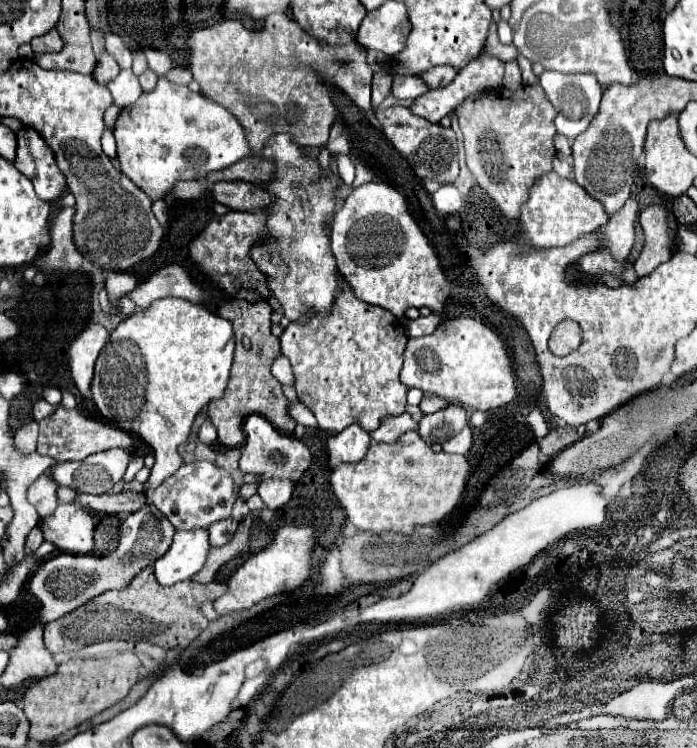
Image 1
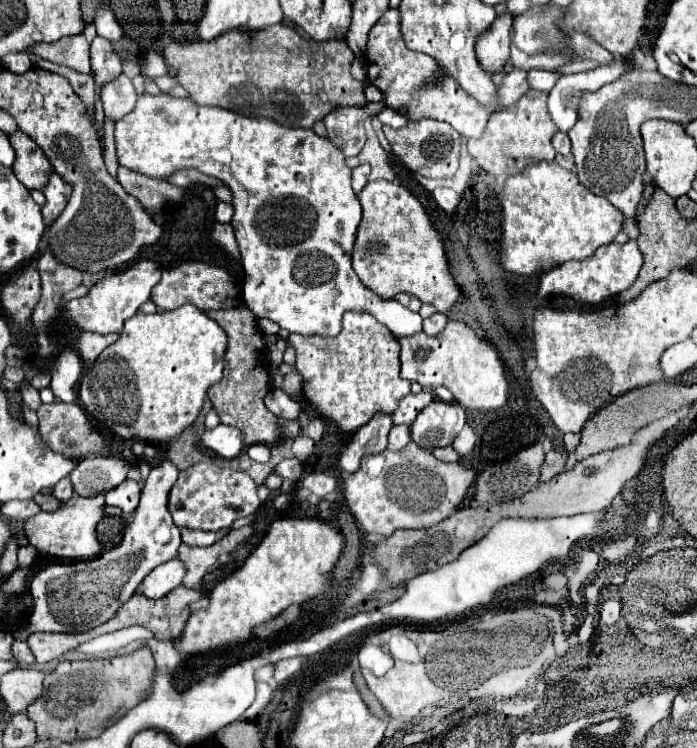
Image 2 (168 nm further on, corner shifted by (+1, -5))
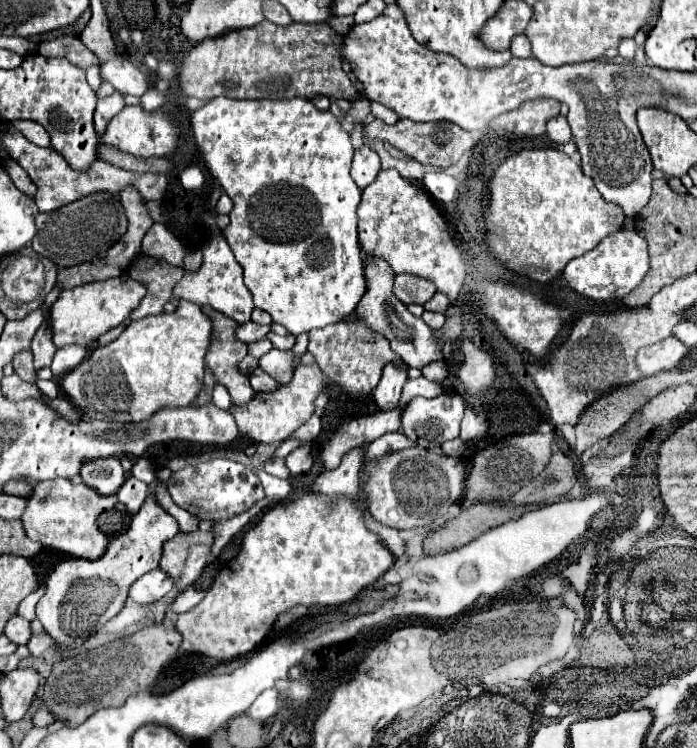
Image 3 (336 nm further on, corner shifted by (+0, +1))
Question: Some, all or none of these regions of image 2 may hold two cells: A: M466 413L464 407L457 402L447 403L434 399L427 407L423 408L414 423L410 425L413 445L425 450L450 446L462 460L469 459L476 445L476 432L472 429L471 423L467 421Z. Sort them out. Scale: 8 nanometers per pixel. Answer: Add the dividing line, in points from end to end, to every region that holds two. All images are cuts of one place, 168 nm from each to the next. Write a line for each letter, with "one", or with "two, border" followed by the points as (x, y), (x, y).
A: two, border (468, 422), (454, 437), (451, 445)

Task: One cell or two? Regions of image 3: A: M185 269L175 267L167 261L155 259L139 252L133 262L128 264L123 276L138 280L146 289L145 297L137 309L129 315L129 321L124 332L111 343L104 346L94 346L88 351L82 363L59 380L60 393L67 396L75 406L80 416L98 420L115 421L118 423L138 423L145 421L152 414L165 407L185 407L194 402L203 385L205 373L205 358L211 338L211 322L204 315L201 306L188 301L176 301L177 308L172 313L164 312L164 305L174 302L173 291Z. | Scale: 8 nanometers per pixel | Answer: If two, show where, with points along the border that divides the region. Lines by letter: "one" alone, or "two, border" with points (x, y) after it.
A: two, border (163, 312), (146, 316), (129, 321)

